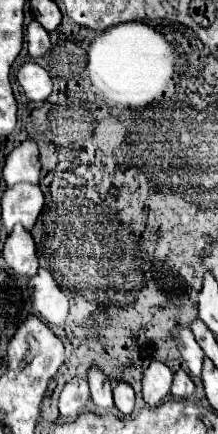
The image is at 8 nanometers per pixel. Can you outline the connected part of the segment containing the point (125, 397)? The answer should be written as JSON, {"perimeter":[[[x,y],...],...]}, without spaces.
{"perimeter":[[[118,383],[114,387],[114,403],[120,413],[132,415],[134,411],[134,389],[128,383]]]}

